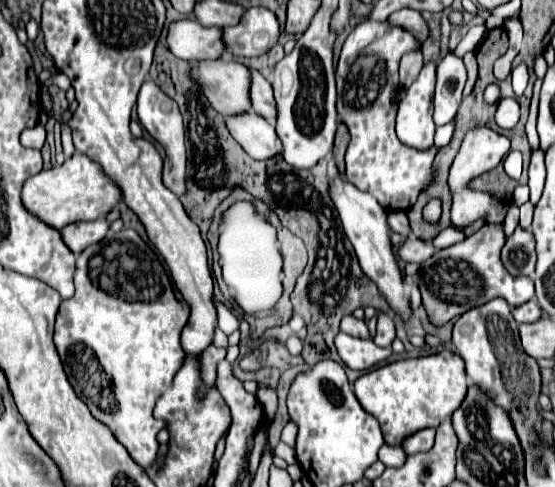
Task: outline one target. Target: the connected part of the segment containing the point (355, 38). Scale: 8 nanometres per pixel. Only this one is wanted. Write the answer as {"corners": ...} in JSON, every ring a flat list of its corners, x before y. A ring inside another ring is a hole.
{"corners":[[367,18,347,36,335,72,339,120,347,124,351,134,345,154,347,180,361,192,373,194,383,208,393,212,407,210,417,202,419,190,423,190,431,178,431,164,437,154,435,146,423,152,415,148,409,150,409,146,401,144,395,134,397,106,391,104,391,96,399,84,399,60,405,52,417,50,421,50,421,42,405,28,387,24,387,20,377,22],[367,72,375,76,365,78,363,74]]}

